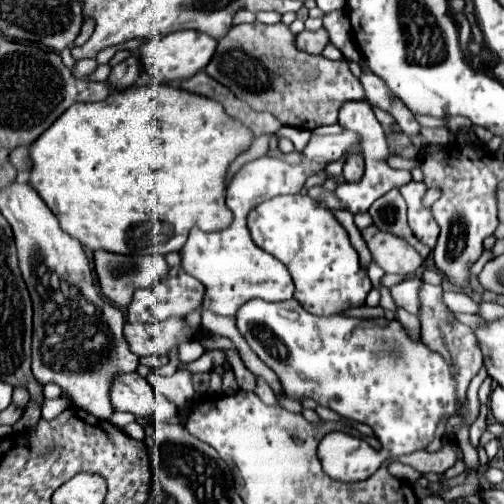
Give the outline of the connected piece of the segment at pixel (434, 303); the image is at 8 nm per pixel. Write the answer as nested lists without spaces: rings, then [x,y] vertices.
[[[421,282],[421,290],[419,290],[419,298],[421,298],[421,310],[419,310],[419,322],[421,322],[421,340],[423,344],[427,344],[431,350],[439,352],[445,362],[451,366],[453,374],[457,376],[459,382],[459,402],[465,402],[465,390],[471,382],[471,378],[481,370],[483,366],[483,358],[481,358],[481,350],[477,346],[477,338],[473,334],[473,330],[461,322],[457,322],[449,308],[445,308],[445,304],[441,302],[441,286],[433,286],[427,282]]]

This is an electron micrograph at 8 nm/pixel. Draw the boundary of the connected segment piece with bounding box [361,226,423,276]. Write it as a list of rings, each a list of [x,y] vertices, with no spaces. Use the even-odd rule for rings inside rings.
[[[369,226],[369,228],[361,230],[361,234],[371,250],[373,262],[379,268],[383,268],[383,272],[387,272],[387,274],[407,276],[423,264],[423,258],[415,252],[413,246],[409,246],[405,240],[401,240],[389,232]]]

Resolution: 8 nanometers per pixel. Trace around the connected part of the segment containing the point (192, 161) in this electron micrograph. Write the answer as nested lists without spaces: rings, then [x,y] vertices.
[[[147,84],[147,86],[133,86],[125,92],[119,94],[111,94],[105,102],[77,102],[77,106],[71,106],[65,114],[61,114],[61,118],[49,126],[39,138],[37,142],[33,142],[29,146],[29,160],[31,160],[31,170],[29,170],[29,186],[43,198],[43,202],[49,206],[49,210],[57,216],[59,226],[63,228],[63,232],[67,232],[71,238],[77,238],[85,248],[89,250],[105,250],[105,252],[113,252],[113,254],[147,254],[149,250],[145,250],[145,246],[149,244],[145,238],[147,234],[159,232],[159,222],[161,222],[161,254],[167,252],[179,252],[181,246],[185,244],[189,230],[199,226],[203,232],[213,232],[213,230],[221,230],[231,222],[231,212],[225,206],[225,188],[223,188],[223,178],[225,172],[229,168],[229,164],[233,162],[233,158],[249,148],[249,140],[253,138],[253,134],[237,120],[229,118],[223,110],[223,106],[211,98],[205,96],[197,96],[185,90],[179,90],[175,86],[169,84]]]

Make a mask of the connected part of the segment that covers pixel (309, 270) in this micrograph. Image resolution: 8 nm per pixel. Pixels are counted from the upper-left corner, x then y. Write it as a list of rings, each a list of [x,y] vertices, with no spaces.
[[[309,196],[271,198],[249,214],[249,232],[253,242],[281,260],[295,282],[295,300],[311,314],[341,314],[347,306],[365,304],[367,292],[373,288],[367,272],[359,266],[357,250],[349,242],[347,230],[333,214]]]

